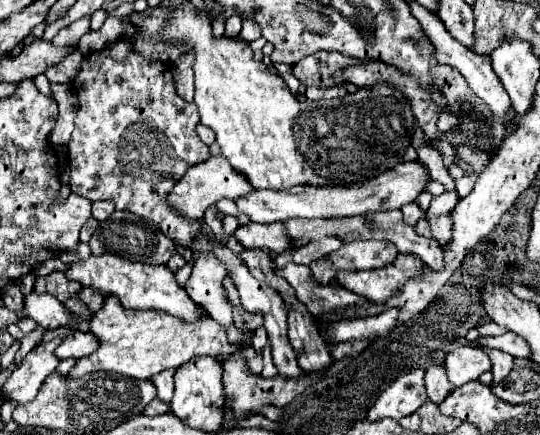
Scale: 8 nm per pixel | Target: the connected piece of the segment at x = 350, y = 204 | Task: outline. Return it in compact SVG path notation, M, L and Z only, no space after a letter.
M408 160L398 164L398 168L392 168L390 172L384 172L382 176L376 176L364 184L350 184L350 186L326 186L326 188L314 188L314 186L298 186L292 190L254 190L246 196L240 196L236 200L236 206L240 212L244 212L252 222L282 222L286 218L336 218L336 216L358 216L366 212L378 212L378 210L394 210L402 208L408 202L414 202L420 192L432 182L430 170L420 160Z

